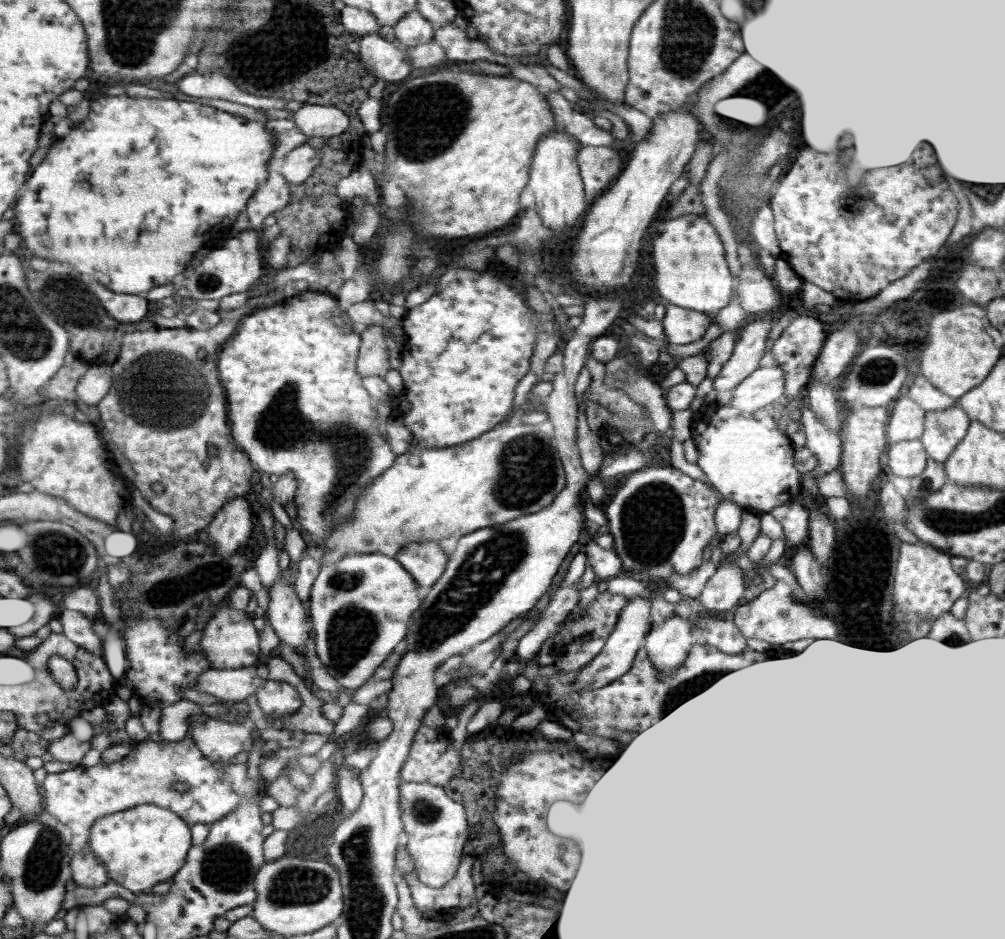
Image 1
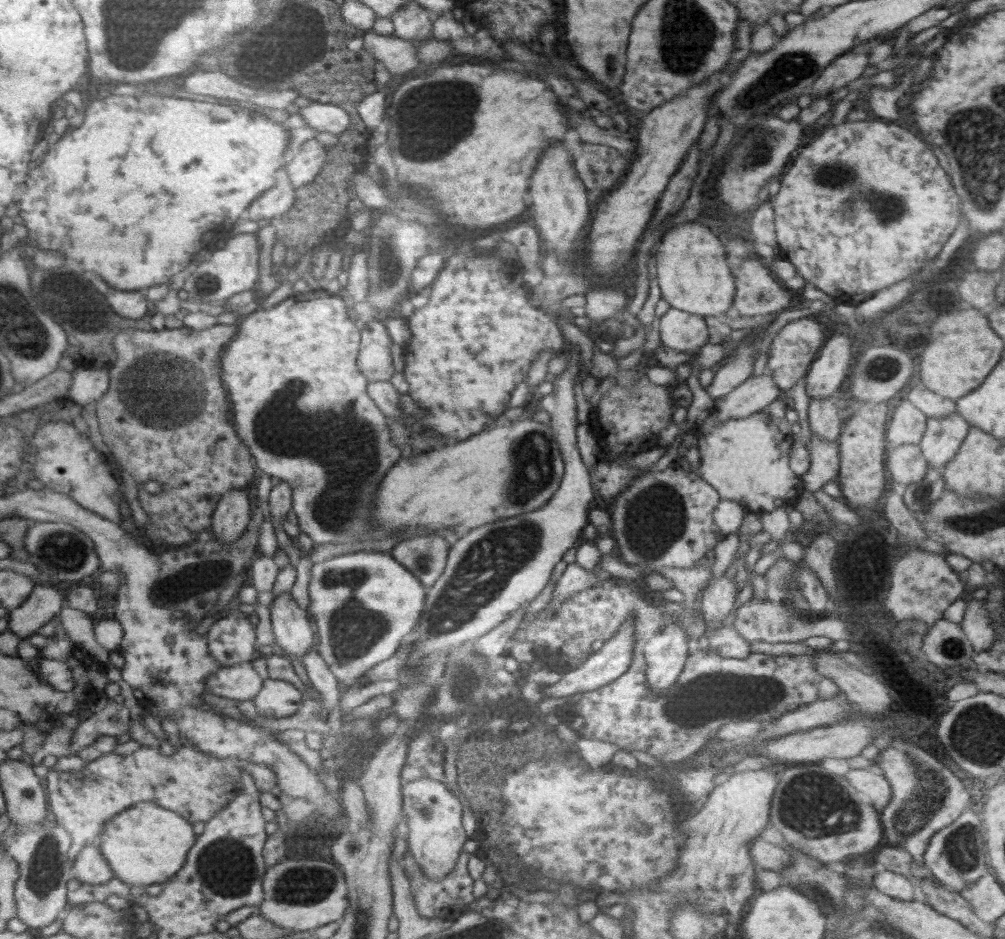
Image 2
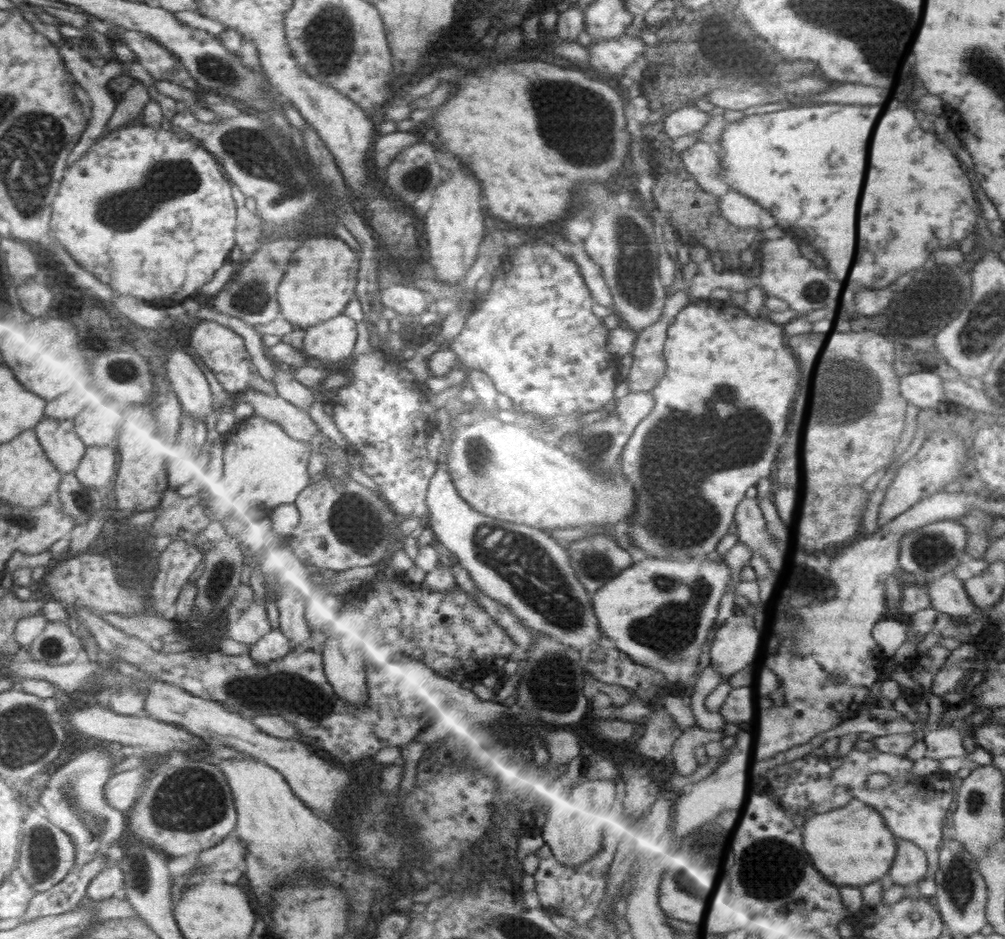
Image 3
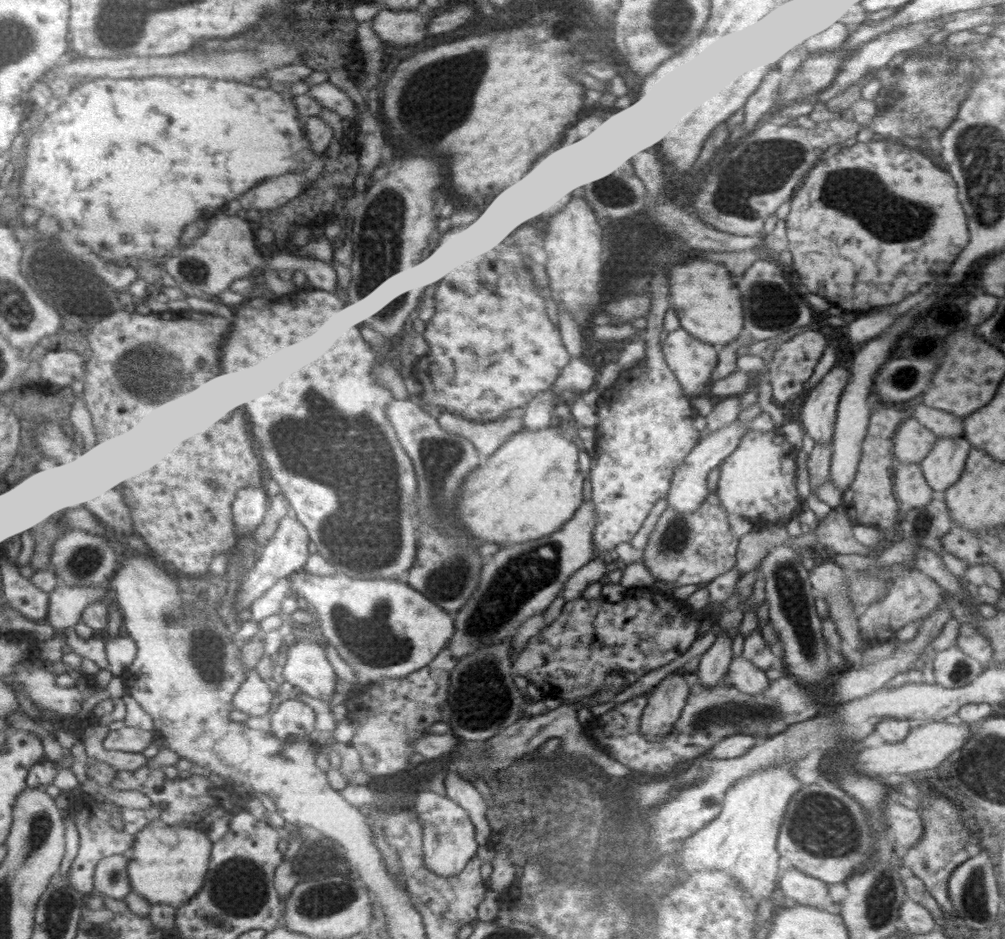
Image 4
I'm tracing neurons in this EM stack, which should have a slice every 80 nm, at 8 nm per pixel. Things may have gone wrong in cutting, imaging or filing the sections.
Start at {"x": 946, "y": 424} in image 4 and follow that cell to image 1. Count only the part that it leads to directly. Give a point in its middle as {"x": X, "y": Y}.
{"x": 932, "y": 400}

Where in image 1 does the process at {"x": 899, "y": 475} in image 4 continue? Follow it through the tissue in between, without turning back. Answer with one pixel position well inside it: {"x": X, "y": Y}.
{"x": 908, "y": 458}

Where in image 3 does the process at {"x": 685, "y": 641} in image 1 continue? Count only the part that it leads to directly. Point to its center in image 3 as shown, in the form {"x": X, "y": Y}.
{"x": 341, "y": 660}

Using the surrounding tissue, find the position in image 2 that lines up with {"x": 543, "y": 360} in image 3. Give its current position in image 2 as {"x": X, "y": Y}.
{"x": 476, "y": 354}

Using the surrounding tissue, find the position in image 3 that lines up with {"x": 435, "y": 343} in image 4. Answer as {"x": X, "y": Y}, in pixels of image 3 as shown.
{"x": 593, "y": 341}

